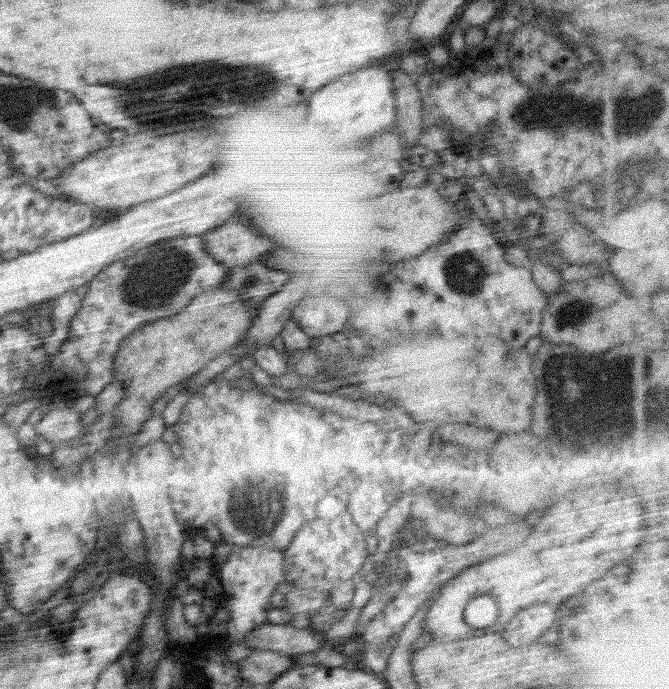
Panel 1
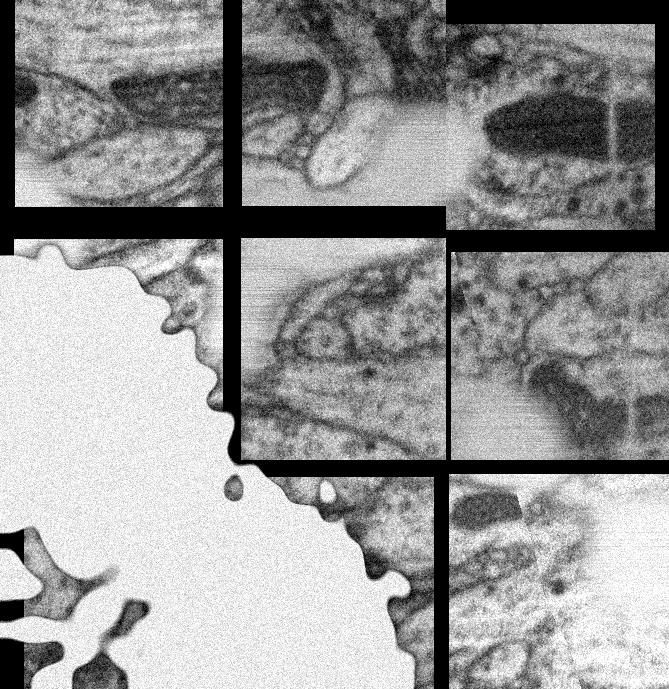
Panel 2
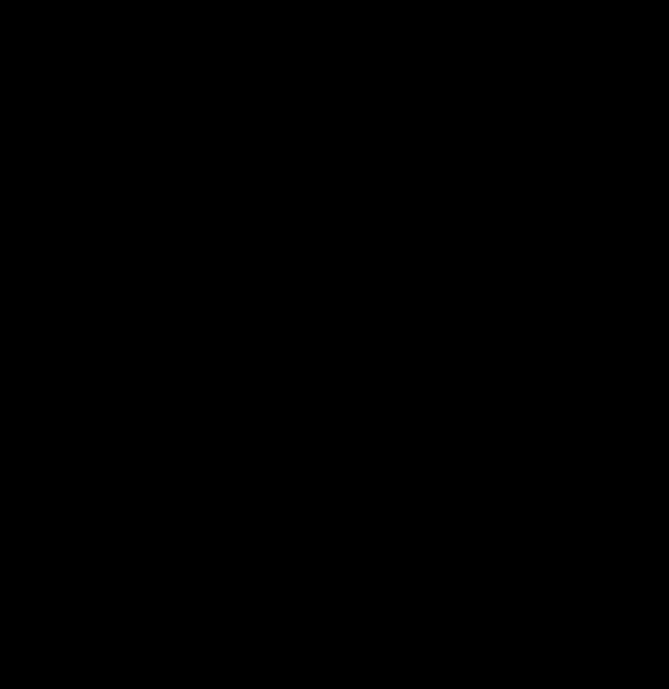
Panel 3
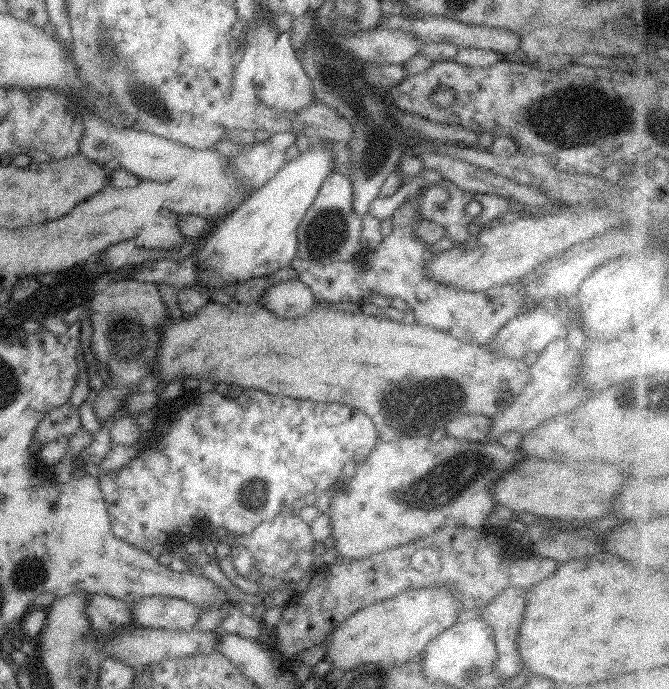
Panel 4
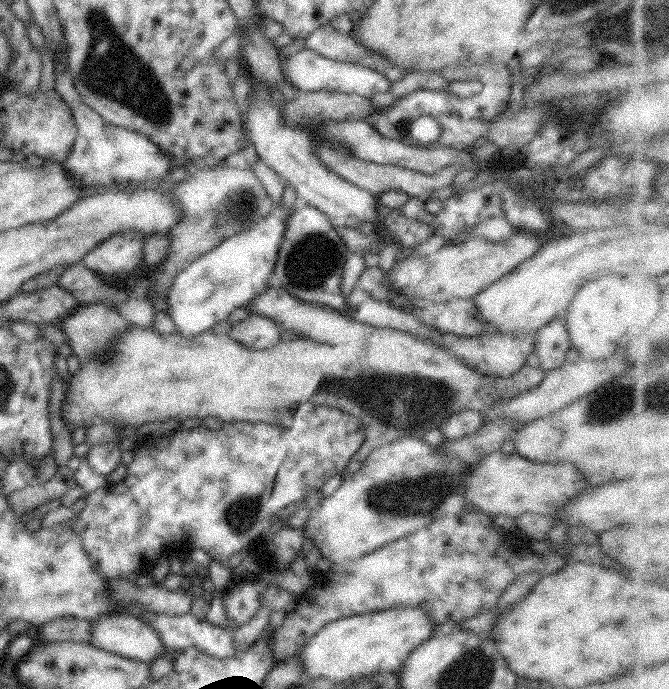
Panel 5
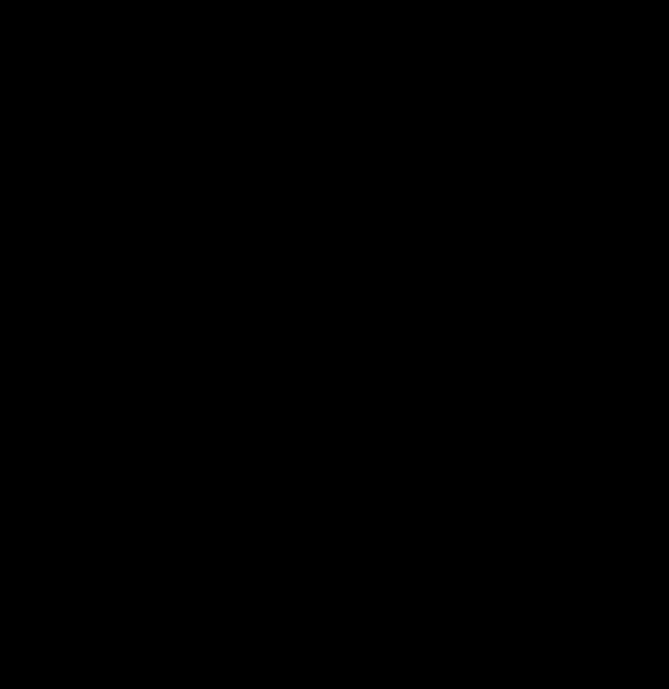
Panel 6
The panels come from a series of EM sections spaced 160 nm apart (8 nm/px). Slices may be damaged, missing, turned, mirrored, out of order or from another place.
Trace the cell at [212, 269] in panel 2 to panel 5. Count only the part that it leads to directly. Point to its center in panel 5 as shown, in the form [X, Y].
[123, 254]

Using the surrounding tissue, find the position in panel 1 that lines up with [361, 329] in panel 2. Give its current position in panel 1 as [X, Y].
[346, 308]

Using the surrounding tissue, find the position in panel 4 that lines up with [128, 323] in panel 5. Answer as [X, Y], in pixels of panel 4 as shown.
[144, 295]

